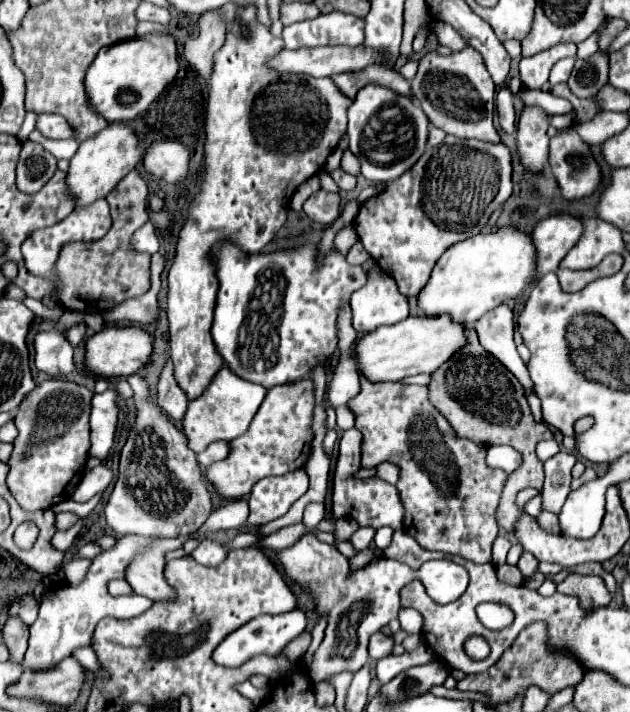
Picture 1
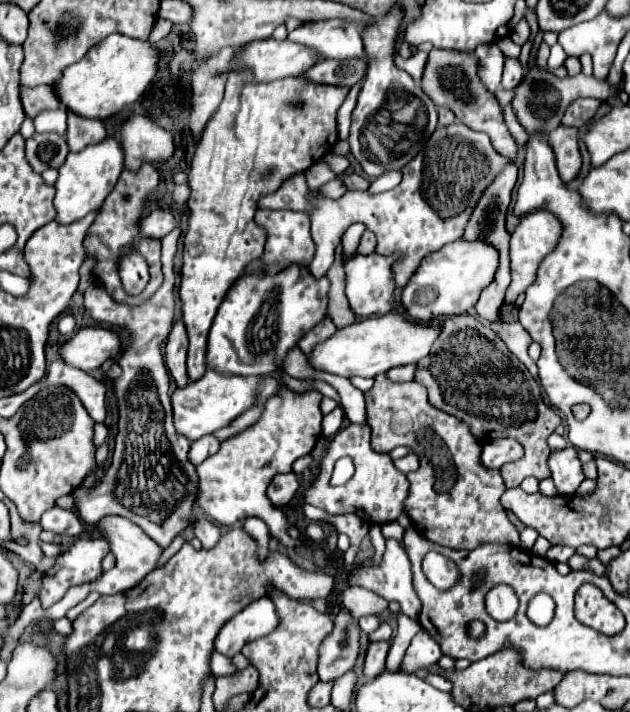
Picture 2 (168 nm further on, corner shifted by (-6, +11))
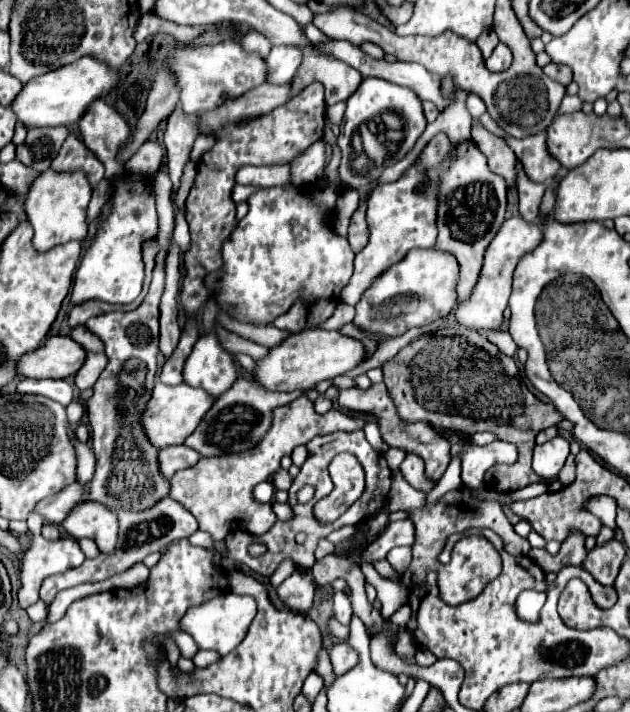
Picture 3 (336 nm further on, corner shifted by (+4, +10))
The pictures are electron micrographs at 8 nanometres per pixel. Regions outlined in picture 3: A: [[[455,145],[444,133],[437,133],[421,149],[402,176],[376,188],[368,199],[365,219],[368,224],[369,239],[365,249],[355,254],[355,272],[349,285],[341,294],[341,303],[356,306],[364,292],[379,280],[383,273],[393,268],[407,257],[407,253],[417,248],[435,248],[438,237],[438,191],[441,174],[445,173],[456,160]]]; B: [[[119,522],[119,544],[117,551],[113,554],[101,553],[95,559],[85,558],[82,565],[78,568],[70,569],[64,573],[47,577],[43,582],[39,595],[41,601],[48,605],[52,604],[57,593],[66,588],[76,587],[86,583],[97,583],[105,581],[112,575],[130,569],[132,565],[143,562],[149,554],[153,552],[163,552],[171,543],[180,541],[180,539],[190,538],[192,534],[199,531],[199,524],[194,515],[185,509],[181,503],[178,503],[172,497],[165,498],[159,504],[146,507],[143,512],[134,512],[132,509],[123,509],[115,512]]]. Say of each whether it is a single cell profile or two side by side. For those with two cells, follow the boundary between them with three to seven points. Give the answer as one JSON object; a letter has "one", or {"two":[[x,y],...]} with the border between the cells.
{"A":"one","B":"one"}

